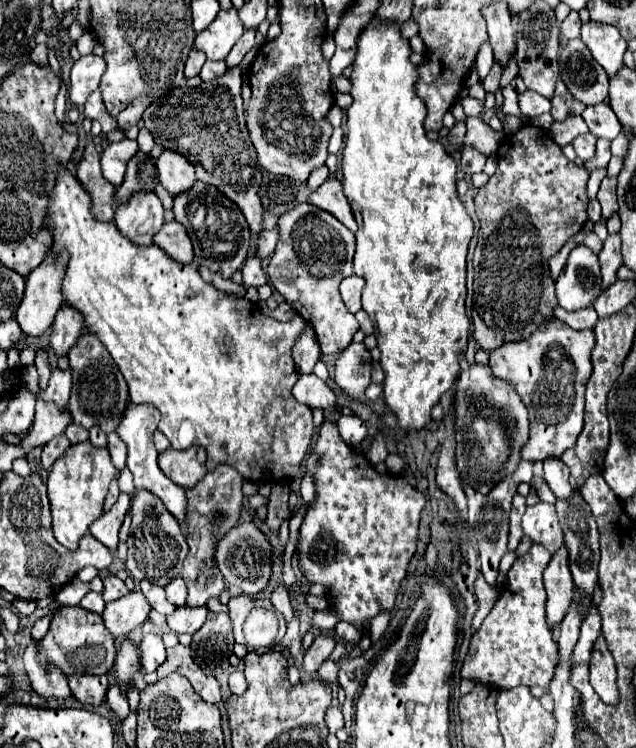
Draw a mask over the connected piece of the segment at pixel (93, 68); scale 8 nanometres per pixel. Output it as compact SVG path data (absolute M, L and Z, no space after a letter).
M87 54L81 56L71 68L71 86L69 86L69 100L75 108L83 108L85 100L93 90L99 88L99 80L105 72L103 56Z

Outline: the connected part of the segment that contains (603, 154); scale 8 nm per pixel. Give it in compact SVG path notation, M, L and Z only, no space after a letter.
M597 140L597 150L595 150L595 156L591 160L585 160L585 168L589 172L593 170L599 170L599 168L605 168L609 158L611 158L611 152L609 152L609 140Z

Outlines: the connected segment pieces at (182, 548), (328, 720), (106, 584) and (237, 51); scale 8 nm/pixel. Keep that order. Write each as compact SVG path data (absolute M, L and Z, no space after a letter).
M137 490L135 500L131 504L131 516L133 516L133 524L131 524L131 532L127 538L129 552L127 552L125 568L137 582L149 580L155 586L163 588L175 576L181 574L181 564L189 550L183 530L181 530L181 524L165 508L165 504L147 490Z
M329 706L327 712L325 712L325 724L327 724L329 732L335 732L337 728L341 728L343 726L343 714L341 714L341 710L335 708L335 706Z
M109 574L107 578L103 578L103 600L105 602L113 602L117 598L121 598L123 594L127 594L127 586L123 580L119 580L117 576Z
M247 28L245 30L245 34L239 38L239 42L231 48L231 52L227 54L227 66L231 68L231 66L237 66L241 60L243 60L243 56L253 48L253 40L255 40L255 28Z

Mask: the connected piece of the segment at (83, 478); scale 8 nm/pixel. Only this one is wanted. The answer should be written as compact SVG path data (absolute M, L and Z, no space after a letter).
M89 440L71 444L67 452L53 464L47 488L53 516L53 534L59 544L75 550L77 542L89 530L91 522L95 522L103 514L103 500L109 490L111 480L117 476L117 468L111 464L111 454L107 448L95 448Z

